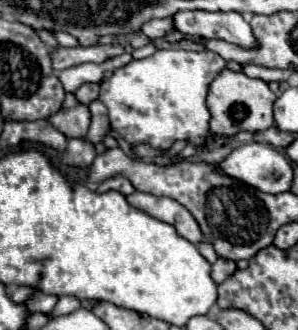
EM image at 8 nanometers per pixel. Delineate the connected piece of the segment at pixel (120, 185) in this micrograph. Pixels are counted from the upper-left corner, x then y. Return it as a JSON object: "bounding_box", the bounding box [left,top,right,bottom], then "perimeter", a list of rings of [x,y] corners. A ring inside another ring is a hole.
{"bounding_box":[95,176,135,194],"perimeter":[[[113,176],[113,178],[103,180],[95,192],[109,192],[109,190],[117,190],[121,194],[133,194],[135,192],[133,184],[123,176]]]}

